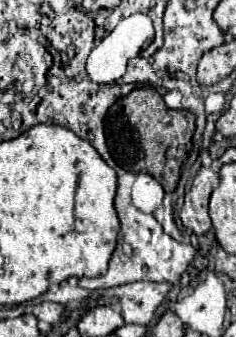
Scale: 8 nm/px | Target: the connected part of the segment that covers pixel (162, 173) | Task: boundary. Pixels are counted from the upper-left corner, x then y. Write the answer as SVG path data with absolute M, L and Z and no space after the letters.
M153 87L133 89L129 95L113 103L105 117L107 147L115 163L131 173L149 173L161 183L165 193L173 193L179 183L181 165L191 151L193 131L195 115L183 109L169 109Z

